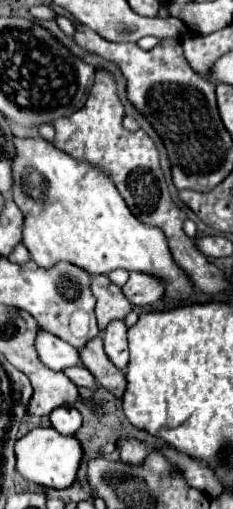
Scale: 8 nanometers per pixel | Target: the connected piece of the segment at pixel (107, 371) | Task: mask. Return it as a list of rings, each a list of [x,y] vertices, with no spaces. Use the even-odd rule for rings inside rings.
[[[97,335],[93,337],[81,351],[79,351],[81,363],[91,371],[95,381],[103,385],[107,391],[111,391],[115,397],[123,397],[125,393],[125,373],[117,371],[117,367],[109,361],[109,357],[103,351],[103,339]]]

